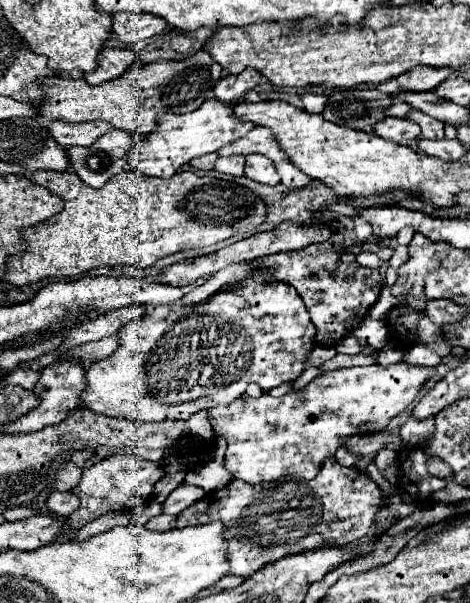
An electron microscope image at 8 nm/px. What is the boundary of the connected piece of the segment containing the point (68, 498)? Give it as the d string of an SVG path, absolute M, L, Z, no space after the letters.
M53 491L47 499L47 507L51 513L55 513L57 517L69 517L77 507L79 507L79 499L73 493L61 493L61 491Z

